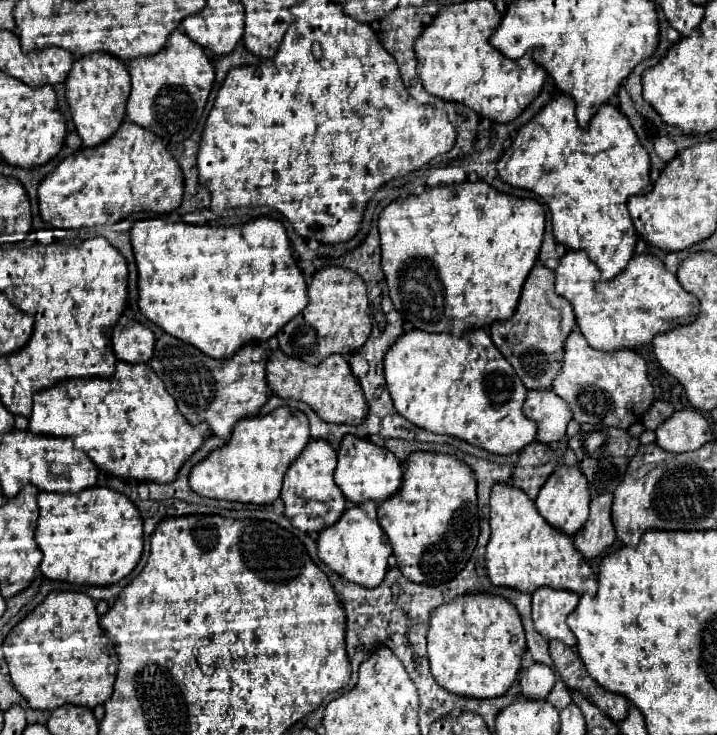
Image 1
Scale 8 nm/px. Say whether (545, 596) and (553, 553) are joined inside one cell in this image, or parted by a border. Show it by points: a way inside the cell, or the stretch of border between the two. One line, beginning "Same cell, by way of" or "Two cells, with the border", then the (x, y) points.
Two cells, with the border (532, 594), (538, 587), (548, 586), (554, 589), (574, 591), (574, 593), (578, 593), (580, 596)

